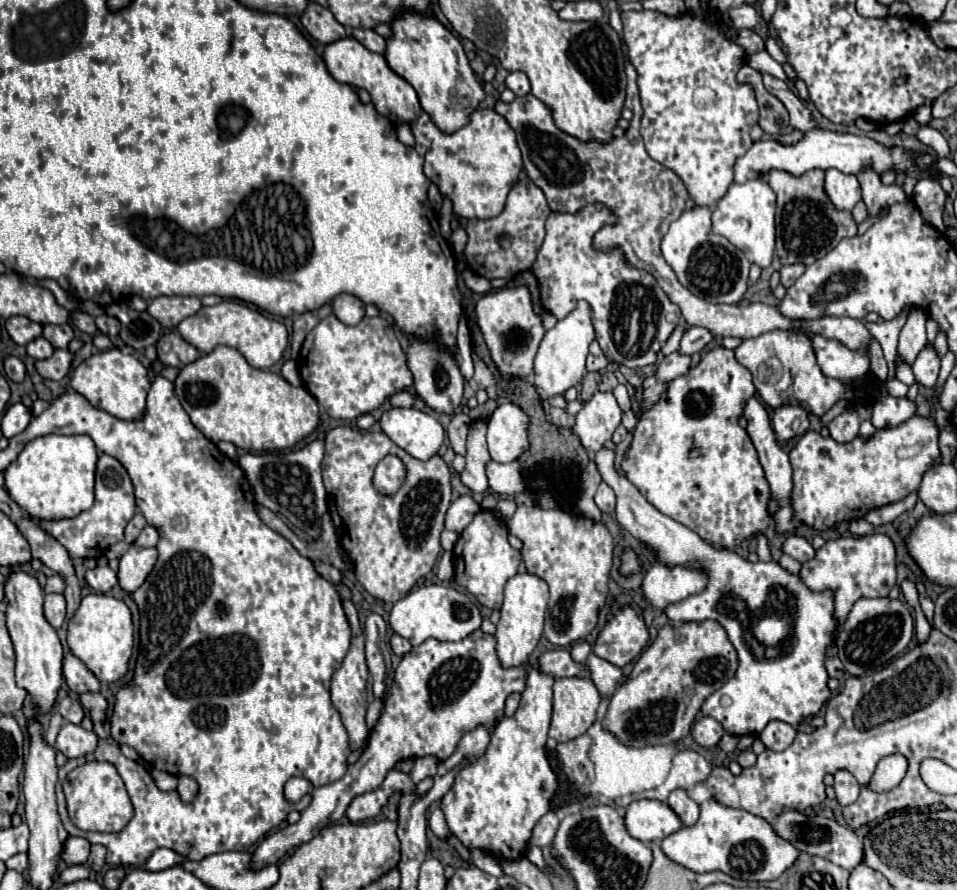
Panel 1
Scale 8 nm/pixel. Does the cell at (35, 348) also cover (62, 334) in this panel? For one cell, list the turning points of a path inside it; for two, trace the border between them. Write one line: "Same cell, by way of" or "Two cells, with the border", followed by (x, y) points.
Two cells, with the border (42, 336), (45, 339), (47, 339), (47, 341), (49, 341), (49, 343), (51, 343), (51, 345), (53, 345), (53, 347), (56, 350)

